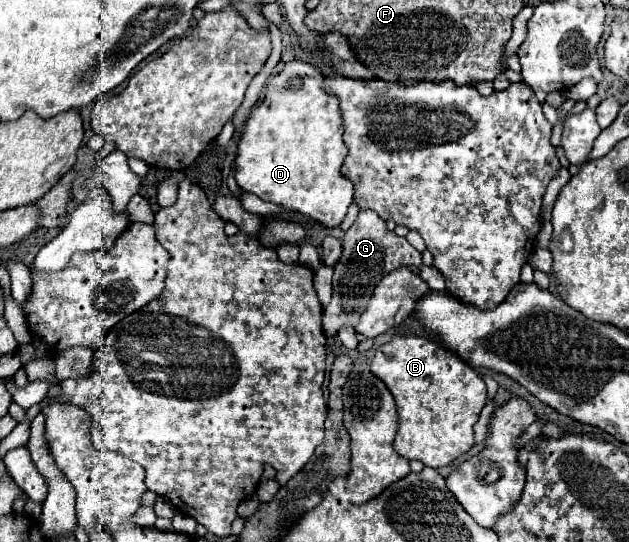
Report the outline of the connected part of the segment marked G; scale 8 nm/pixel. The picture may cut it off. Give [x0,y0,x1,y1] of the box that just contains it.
[323,211,421,337]

